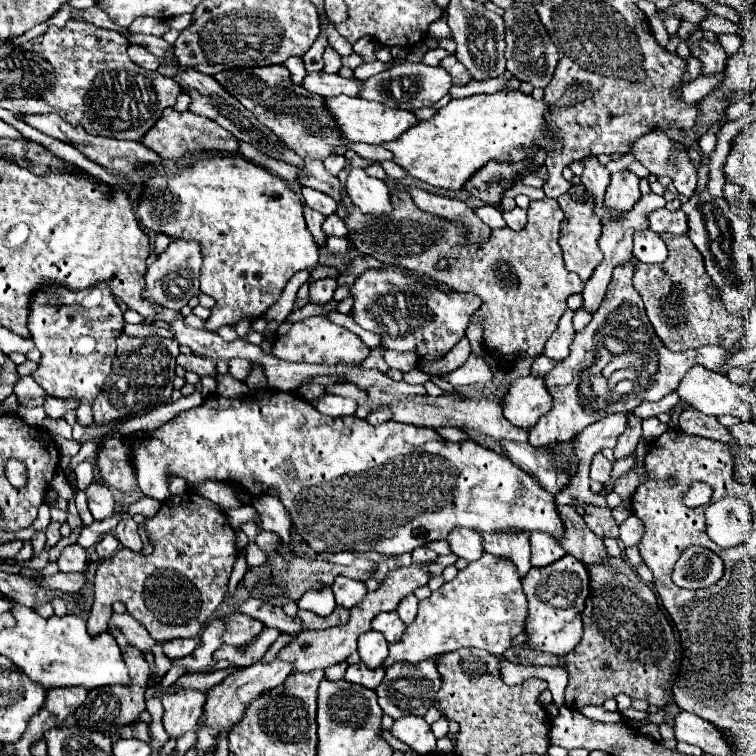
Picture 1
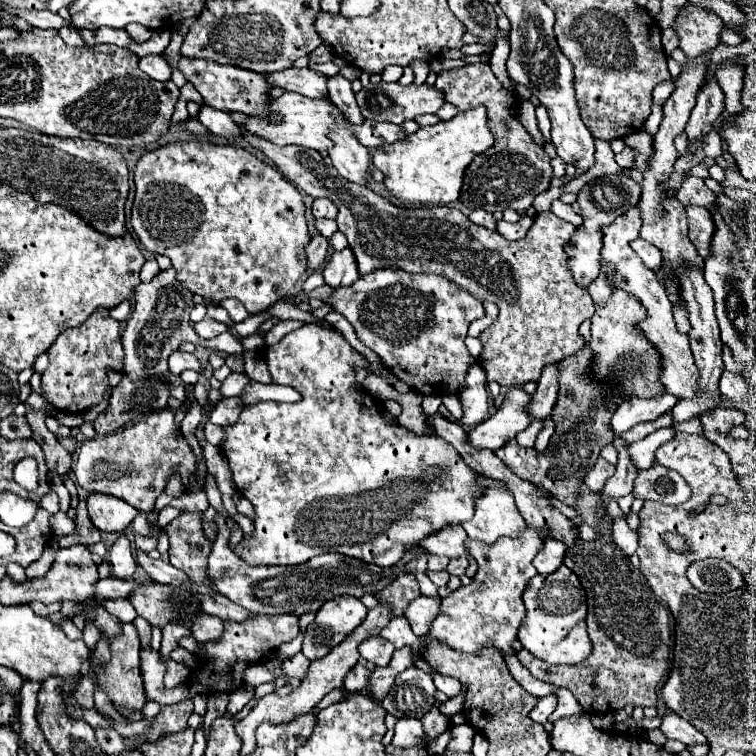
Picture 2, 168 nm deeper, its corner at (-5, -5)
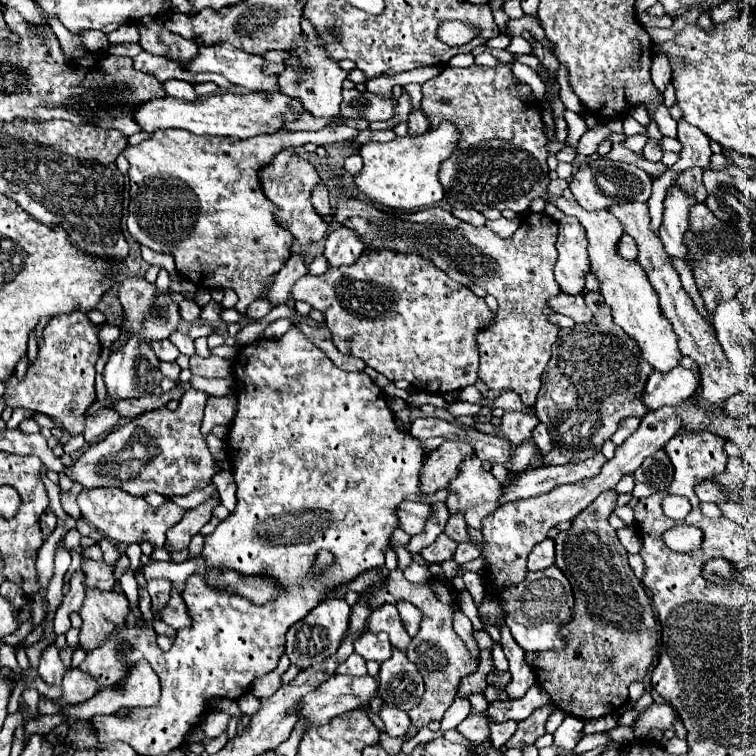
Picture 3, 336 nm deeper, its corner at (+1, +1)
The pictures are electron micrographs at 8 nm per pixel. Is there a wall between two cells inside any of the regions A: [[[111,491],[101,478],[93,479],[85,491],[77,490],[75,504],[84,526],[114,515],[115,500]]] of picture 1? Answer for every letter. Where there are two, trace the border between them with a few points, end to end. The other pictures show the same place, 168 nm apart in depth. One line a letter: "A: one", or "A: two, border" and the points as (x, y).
A: two, border (85, 491), (88, 510), (94, 519)

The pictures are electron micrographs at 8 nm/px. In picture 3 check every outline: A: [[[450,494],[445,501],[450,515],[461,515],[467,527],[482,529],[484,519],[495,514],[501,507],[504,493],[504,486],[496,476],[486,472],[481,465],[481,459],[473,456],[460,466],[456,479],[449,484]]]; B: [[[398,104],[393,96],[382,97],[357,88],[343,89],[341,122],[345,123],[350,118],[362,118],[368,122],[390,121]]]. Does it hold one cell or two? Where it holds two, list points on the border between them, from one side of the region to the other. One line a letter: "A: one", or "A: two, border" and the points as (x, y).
A: one
B: one

